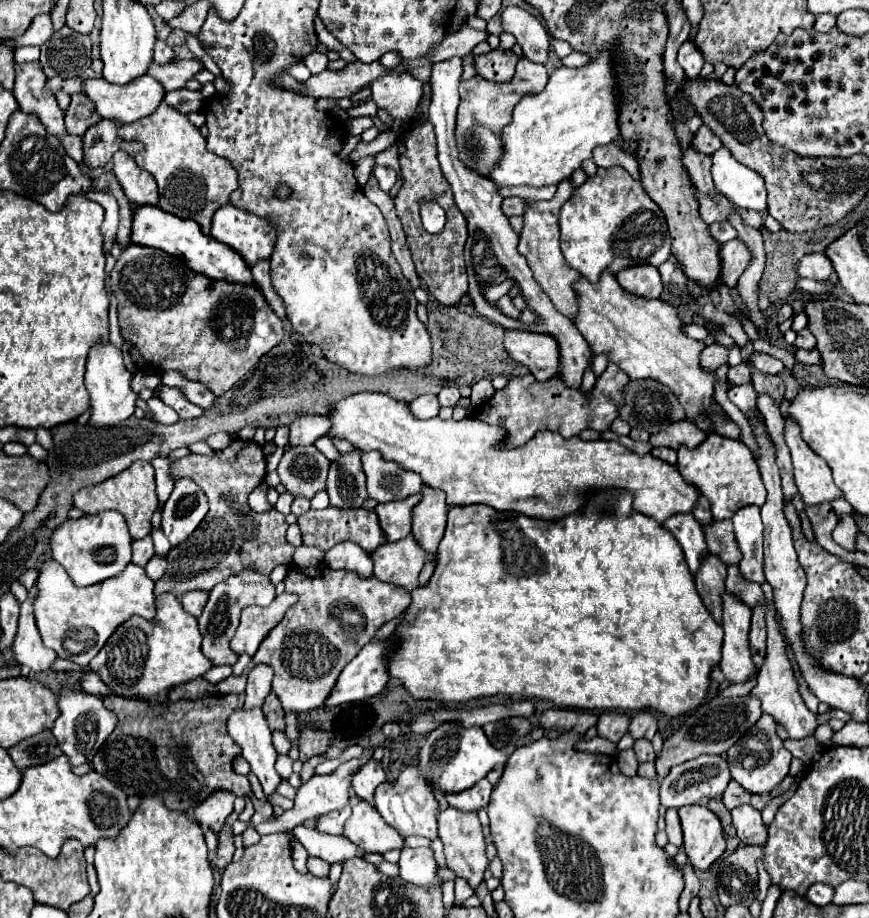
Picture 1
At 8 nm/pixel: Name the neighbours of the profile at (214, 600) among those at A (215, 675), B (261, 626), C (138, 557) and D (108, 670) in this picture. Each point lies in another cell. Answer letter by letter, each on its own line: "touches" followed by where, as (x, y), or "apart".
A: touches (222, 665)
B: touches (238, 623)
C: apart
D: touches (201, 643)

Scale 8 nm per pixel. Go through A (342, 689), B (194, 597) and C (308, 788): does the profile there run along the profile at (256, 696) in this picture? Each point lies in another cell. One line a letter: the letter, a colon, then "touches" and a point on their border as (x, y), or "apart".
A: apart
B: apart
C: apart

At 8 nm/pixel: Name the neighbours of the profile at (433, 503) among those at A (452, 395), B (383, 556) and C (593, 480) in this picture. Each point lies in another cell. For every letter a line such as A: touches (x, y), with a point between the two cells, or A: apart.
A: apart
B: touches (419, 544)
C: touches (440, 491)

